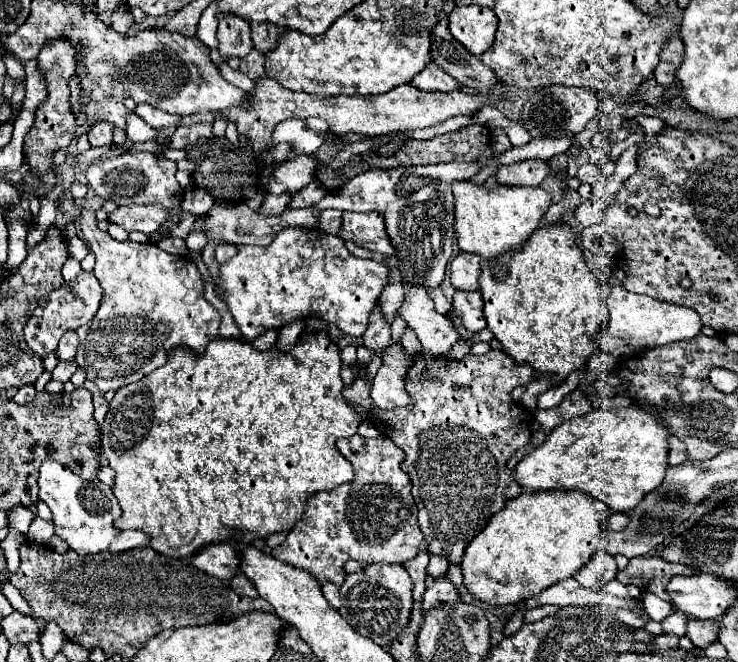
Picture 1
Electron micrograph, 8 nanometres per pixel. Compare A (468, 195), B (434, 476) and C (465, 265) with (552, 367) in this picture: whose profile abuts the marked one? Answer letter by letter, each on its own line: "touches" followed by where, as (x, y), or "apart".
A: touches (515, 251)
B: touches (520, 363)
C: touches (480, 276)

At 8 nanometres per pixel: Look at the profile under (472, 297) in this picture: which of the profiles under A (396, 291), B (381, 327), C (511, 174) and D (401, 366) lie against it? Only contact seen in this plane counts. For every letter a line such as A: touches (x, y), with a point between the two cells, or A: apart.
A: apart
B: apart
C: apart
D: apart

